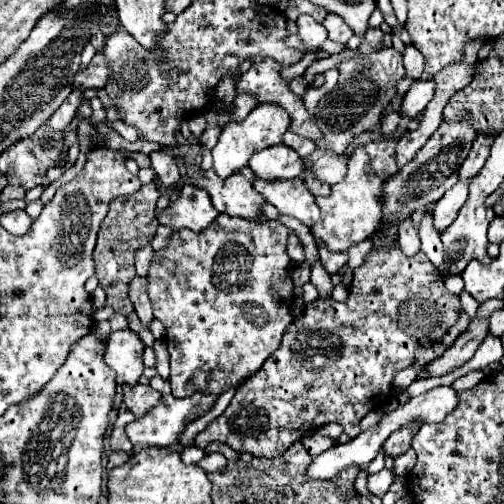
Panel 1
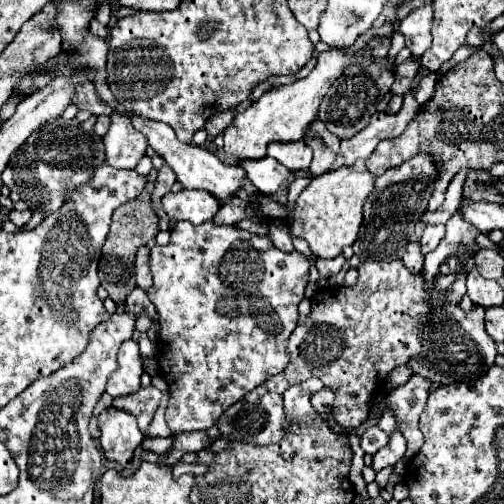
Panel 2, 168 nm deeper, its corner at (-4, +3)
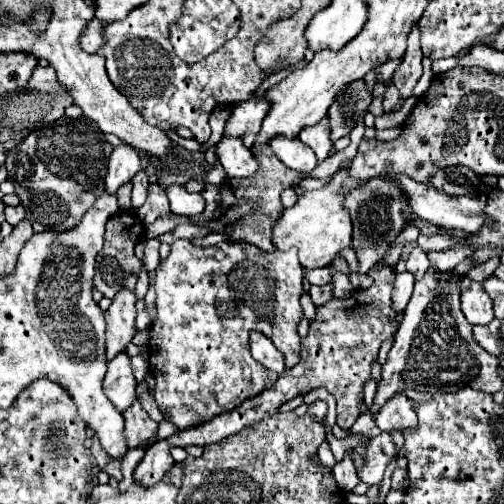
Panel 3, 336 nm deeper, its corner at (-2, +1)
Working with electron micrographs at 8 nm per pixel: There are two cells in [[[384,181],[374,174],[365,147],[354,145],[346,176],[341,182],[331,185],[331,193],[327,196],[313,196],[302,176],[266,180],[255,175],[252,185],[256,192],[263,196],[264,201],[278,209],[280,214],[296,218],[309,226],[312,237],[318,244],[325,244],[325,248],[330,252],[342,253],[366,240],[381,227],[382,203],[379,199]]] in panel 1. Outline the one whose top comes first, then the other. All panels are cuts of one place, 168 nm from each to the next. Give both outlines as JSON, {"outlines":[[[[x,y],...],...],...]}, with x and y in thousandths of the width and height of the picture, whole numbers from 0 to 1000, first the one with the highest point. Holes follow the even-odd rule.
{"outlines":[[[[720,288],[698,290],[698,306],[683,355],[657,367],[653,387],[625,389],[627,405],[637,421],[633,438],[613,448],[625,478],[631,484],[645,484],[645,492],[655,500],[679,502],[752,456],[760,438],[758,403],[752,395],[762,359],[742,345],[724,292]]],[[[502,351],[500,367],[510,383],[522,389],[552,415],[560,427],[587,433],[605,448],[633,438],[637,421],[601,351],[575,355],[528,357],[524,351]]]]}

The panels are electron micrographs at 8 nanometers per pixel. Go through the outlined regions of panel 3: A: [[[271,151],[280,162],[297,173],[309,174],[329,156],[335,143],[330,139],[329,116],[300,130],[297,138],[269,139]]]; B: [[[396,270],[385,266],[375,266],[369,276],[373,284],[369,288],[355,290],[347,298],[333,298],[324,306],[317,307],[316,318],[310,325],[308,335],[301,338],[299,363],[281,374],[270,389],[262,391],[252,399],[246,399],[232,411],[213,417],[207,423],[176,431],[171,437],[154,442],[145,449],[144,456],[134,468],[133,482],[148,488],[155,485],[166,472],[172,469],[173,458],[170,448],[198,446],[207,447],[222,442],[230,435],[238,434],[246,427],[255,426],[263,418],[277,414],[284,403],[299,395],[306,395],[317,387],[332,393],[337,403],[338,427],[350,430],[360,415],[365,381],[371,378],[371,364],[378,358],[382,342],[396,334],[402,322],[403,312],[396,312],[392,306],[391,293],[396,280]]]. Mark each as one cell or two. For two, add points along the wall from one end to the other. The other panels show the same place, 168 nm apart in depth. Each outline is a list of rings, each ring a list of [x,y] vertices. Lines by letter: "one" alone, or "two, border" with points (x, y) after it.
A: two, border (296, 138), (299, 138), (313, 151), (318, 163)
B: one

